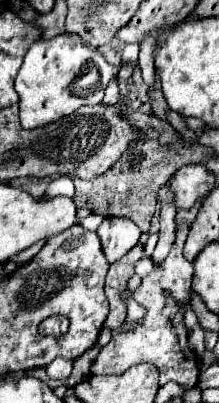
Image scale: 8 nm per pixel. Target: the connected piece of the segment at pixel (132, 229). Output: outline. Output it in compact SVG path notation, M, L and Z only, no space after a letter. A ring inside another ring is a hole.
M111 216L111 218L103 218L97 234L101 238L105 257L109 260L109 264L113 264L139 242L141 230L129 218Z

